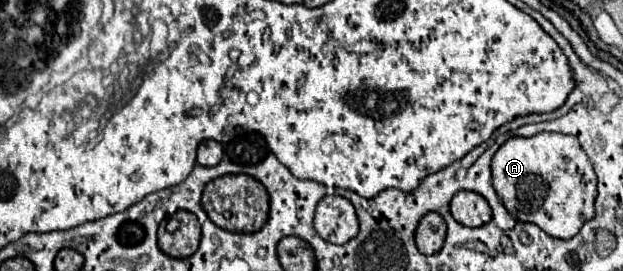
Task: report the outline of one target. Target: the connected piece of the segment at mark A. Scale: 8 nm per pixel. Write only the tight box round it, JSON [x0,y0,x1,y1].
[493,133,597,239]

